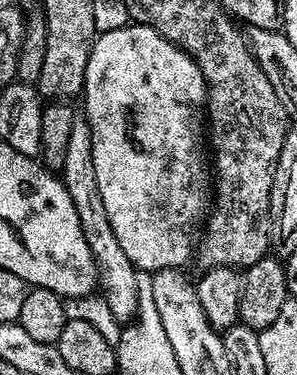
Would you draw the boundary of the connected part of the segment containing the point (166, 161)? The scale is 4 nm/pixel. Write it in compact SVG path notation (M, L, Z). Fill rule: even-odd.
M126 24L116 30L107 30L98 35L91 46L89 64L85 68L83 81L82 113L87 119L93 140L93 168L97 172L97 188L101 192L101 201L105 204L105 212L109 215L109 224L113 224L113 232L125 256L139 272L154 272L170 268L186 267L186 262L196 257L197 243L209 214L209 199L213 194L213 170L209 165L209 154L205 149L205 107L207 105L207 82L201 76L201 68L179 46L165 40L151 26Z

